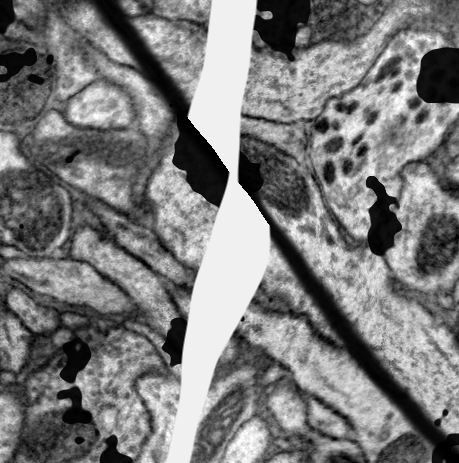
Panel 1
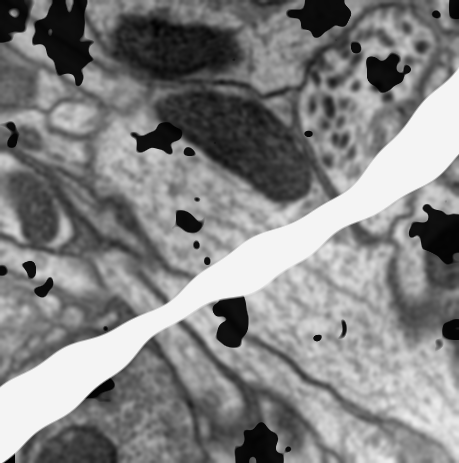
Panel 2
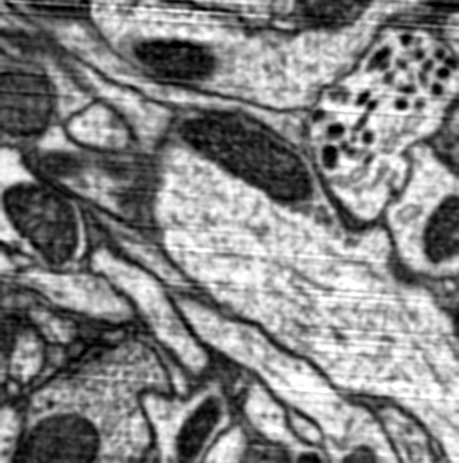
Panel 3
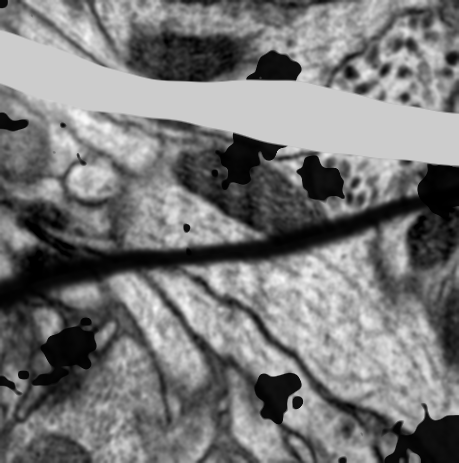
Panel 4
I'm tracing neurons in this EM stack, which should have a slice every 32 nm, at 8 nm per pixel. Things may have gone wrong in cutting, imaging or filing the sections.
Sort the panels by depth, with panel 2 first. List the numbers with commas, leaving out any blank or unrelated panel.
2, 4, 3, 1

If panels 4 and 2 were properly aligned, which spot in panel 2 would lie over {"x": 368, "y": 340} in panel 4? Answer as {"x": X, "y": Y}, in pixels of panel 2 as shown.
{"x": 392, "y": 357}

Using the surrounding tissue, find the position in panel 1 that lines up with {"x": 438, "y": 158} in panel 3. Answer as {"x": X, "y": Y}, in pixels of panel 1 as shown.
{"x": 428, "y": 177}

